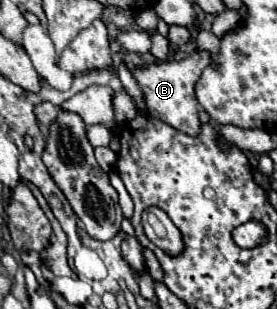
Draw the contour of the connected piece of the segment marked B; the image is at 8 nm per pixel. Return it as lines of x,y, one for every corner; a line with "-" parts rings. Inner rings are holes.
196,51
188,55
182,61
160,61
150,65
140,65
132,69
132,77
138,81
142,89
142,99
146,105
146,111
150,117
168,123
170,127
186,133
186,135
198,135
200,131
200,119
198,119
198,101
194,93
194,85
200,79
200,73
210,63
208,51

